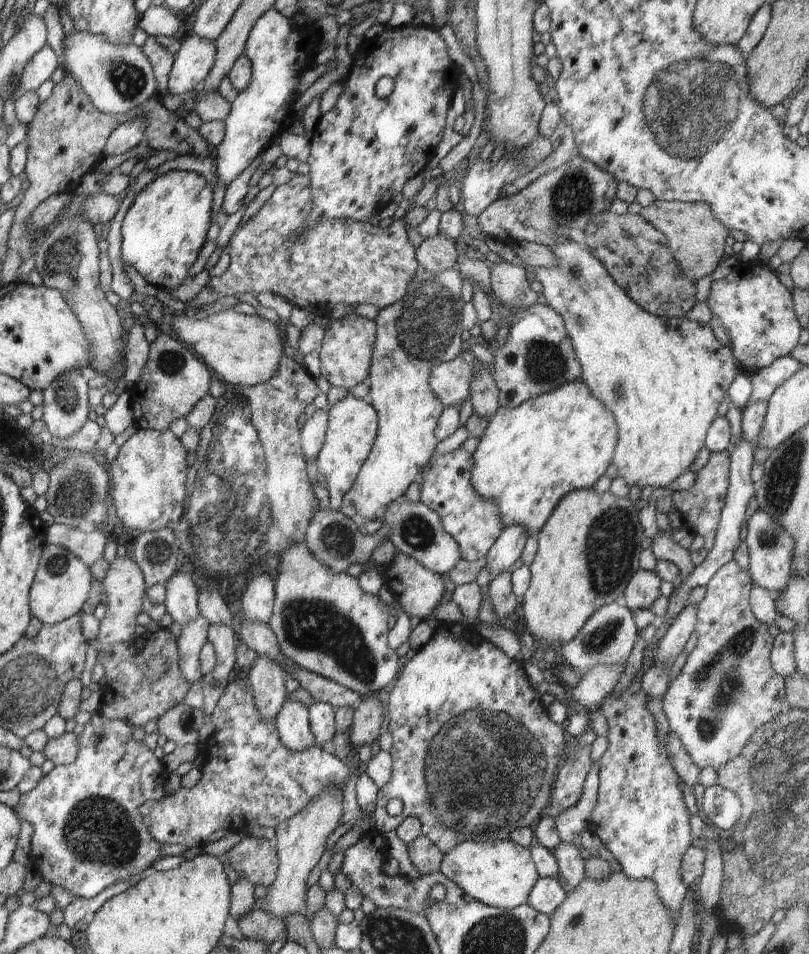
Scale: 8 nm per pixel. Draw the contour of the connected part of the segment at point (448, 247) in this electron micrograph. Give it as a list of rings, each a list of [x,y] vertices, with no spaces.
[[[440,233],[424,239],[422,244],[414,250],[420,268],[431,273],[456,268],[458,253],[456,253],[455,243],[455,240],[446,238]]]

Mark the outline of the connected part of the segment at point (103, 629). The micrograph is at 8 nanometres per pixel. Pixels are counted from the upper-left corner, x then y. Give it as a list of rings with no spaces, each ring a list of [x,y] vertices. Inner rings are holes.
[[[116,557],[109,563],[103,588],[106,591],[106,613],[99,622],[97,640],[106,644],[128,642],[136,636],[137,614],[142,610],[142,598],[145,593],[145,580],[140,567],[130,557]]]

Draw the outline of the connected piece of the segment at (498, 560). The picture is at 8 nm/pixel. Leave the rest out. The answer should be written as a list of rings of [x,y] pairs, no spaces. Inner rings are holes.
[[[521,524],[504,526],[485,559],[486,568],[493,578],[512,570],[512,564],[521,557],[528,537],[529,532]]]

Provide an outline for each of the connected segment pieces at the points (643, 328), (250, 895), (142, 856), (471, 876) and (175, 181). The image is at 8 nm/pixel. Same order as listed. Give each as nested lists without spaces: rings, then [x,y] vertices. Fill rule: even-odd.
[[[566,239],[561,243],[551,244],[550,250],[555,254],[555,263],[549,267],[535,267],[533,271],[536,273],[536,280],[539,280],[543,286],[541,301],[550,305],[565,322],[568,336],[570,336],[577,361],[582,367],[582,380],[586,386],[593,392],[598,400],[601,400],[608,410],[614,415],[618,427],[618,444],[615,448],[612,464],[618,468],[618,474],[631,486],[656,486],[663,488],[678,476],[689,470],[689,466],[696,460],[696,454],[702,450],[705,445],[705,438],[710,428],[711,422],[717,417],[716,411],[720,406],[720,401],[724,398],[730,385],[733,383],[734,377],[739,374],[740,367],[737,360],[732,355],[729,347],[722,345],[716,337],[709,324],[701,324],[691,321],[686,316],[682,318],[659,317],[645,311],[639,304],[636,304],[625,292],[614,282],[606,267],[596,258],[589,250],[580,247],[574,239]]]
[[[240,875],[239,880],[231,886],[231,897],[229,902],[229,919],[223,928],[223,934],[231,937],[244,937],[237,927],[237,920],[254,908],[255,884],[248,878]]]
[[[99,709],[94,711],[78,736],[76,760],[67,765],[55,765],[34,789],[20,795],[19,804],[14,808],[19,818],[24,818],[34,828],[29,853],[32,866],[45,882],[61,886],[80,899],[92,898],[110,884],[126,882],[132,876],[150,870],[155,860],[164,857],[160,854],[162,844],[152,838],[139,807],[146,801],[157,801],[164,796],[169,772],[153,750],[132,737],[132,730],[131,724],[125,720],[110,720],[103,717]],[[98,731],[102,731],[102,738],[96,742]]]
[[[510,839],[494,842],[462,841],[443,855],[440,872],[476,900],[503,909],[526,904],[529,892],[540,877],[530,849]]]
[[[168,171],[148,183],[136,196],[124,215],[121,226],[121,259],[130,264],[146,282],[158,289],[174,290],[184,284],[195,264],[211,224],[213,185],[194,171]]]

